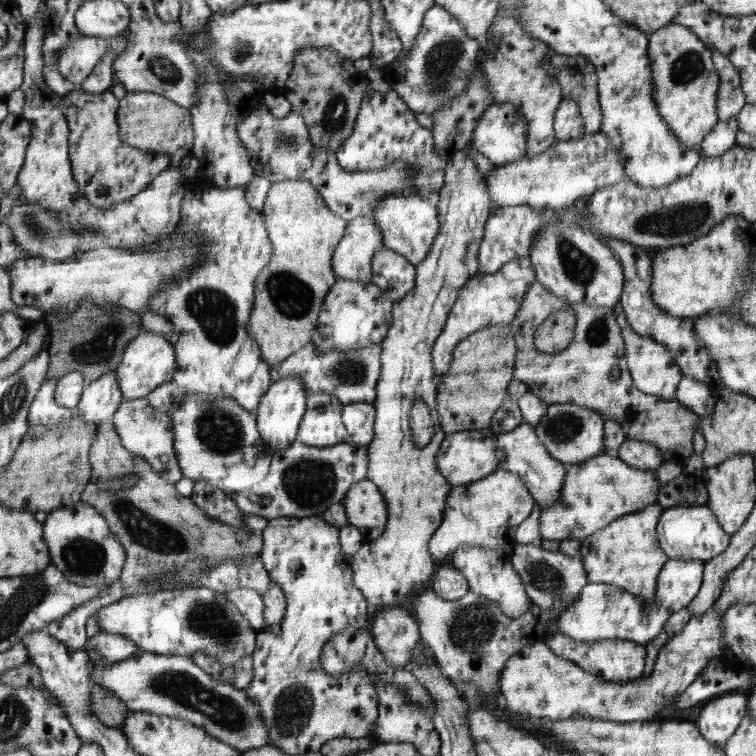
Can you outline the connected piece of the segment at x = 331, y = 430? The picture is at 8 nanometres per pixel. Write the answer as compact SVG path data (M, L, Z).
M332 395L307 396L307 410L296 440L318 448L344 443L348 432L343 422L343 408L343 402Z

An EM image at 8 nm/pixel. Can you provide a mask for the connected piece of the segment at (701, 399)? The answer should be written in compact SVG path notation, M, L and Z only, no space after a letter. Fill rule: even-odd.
M683 375L674 400L680 402L681 405L688 406L700 418L712 415L716 407L709 385L688 375Z

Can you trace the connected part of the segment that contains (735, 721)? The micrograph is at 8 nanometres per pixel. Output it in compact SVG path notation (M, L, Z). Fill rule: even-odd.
M727 695L706 703L698 714L696 726L709 742L725 744L748 714L747 695Z

